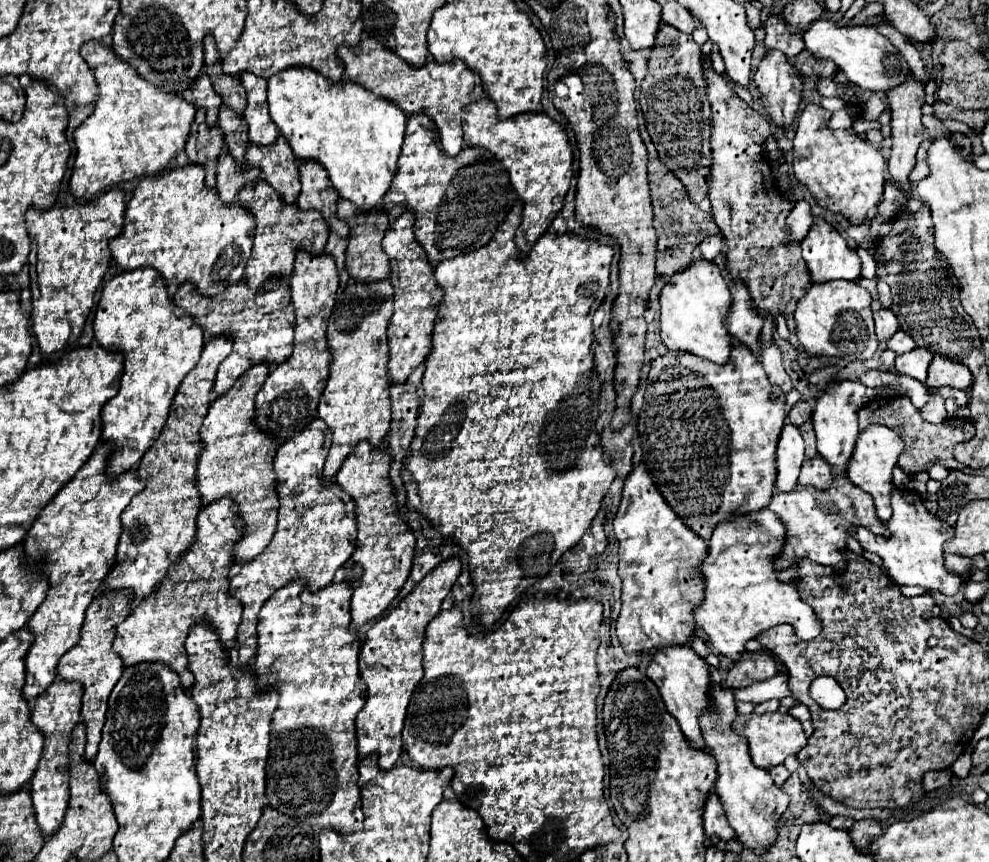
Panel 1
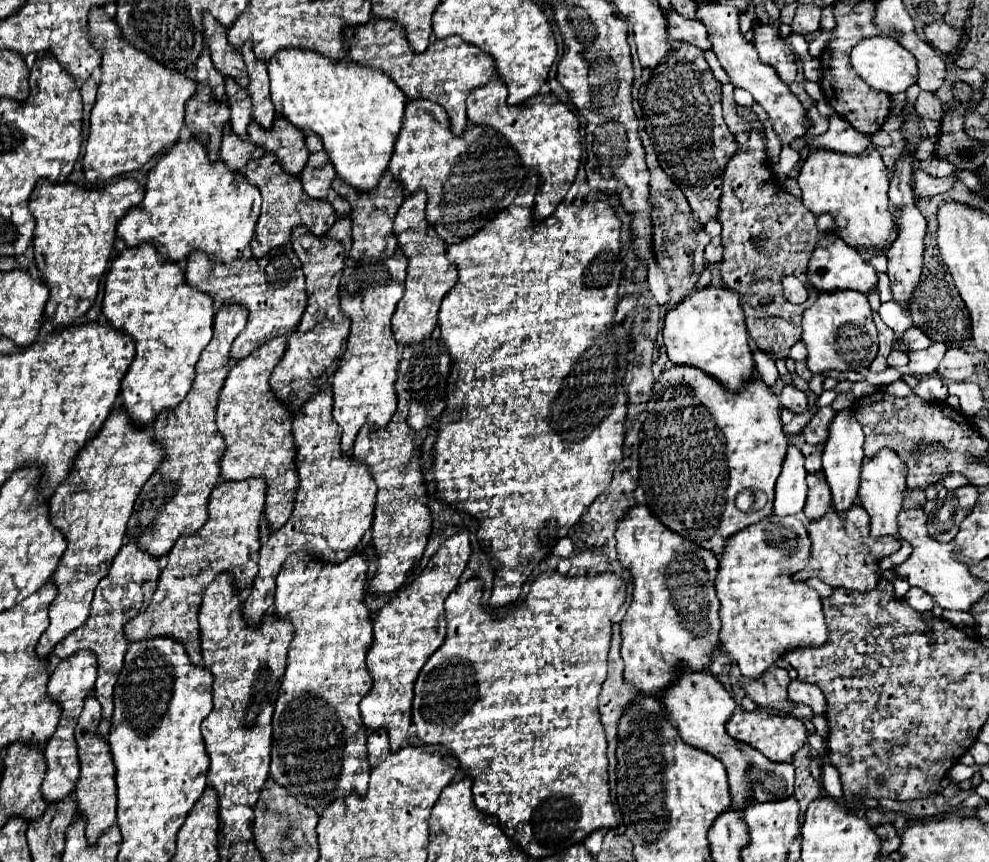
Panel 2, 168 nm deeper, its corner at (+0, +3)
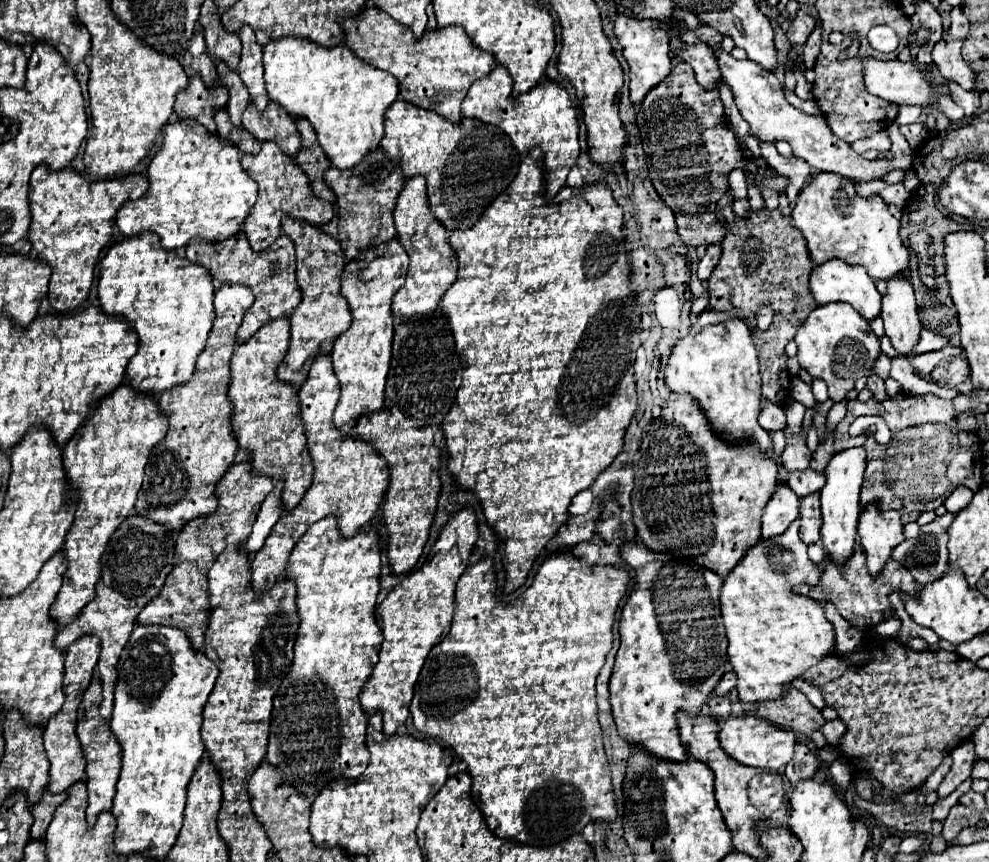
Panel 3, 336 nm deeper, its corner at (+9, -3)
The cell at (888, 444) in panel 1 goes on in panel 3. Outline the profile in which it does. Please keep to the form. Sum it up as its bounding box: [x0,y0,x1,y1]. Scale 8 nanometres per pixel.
[857,501,903,575]

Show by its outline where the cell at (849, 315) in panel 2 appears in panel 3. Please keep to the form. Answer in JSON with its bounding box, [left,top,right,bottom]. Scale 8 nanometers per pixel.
[795,303,879,401]

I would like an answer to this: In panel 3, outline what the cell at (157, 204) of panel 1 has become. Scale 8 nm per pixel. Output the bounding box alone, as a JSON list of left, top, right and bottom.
[115,121,257,251]

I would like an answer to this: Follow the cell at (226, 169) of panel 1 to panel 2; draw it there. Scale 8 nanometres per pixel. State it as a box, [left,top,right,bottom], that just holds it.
[220,123,264,171]

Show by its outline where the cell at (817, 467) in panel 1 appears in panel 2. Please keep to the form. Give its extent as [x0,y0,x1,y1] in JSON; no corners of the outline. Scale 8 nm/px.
[804,473,832,521]

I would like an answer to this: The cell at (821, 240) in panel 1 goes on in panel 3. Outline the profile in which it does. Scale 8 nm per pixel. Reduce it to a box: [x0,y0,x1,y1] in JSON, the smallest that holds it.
[809,259,881,321]

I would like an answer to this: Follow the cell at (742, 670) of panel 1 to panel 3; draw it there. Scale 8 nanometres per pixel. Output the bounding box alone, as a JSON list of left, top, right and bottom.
[757,687,825,737]

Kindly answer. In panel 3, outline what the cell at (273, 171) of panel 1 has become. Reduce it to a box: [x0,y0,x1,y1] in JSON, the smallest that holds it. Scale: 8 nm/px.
[243,103,301,157]

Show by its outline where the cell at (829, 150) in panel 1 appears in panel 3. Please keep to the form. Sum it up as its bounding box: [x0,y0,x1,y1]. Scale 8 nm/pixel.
[791,171,909,281]

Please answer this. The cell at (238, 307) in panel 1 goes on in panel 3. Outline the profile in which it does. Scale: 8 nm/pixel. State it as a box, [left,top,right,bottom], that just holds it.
[187,233,301,343]

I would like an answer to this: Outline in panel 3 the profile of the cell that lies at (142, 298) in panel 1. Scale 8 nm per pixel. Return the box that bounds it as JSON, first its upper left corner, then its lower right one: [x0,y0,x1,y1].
[99,233,215,397]

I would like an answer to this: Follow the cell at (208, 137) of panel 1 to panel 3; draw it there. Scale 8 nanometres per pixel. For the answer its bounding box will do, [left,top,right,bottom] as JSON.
[175,77,227,133]

